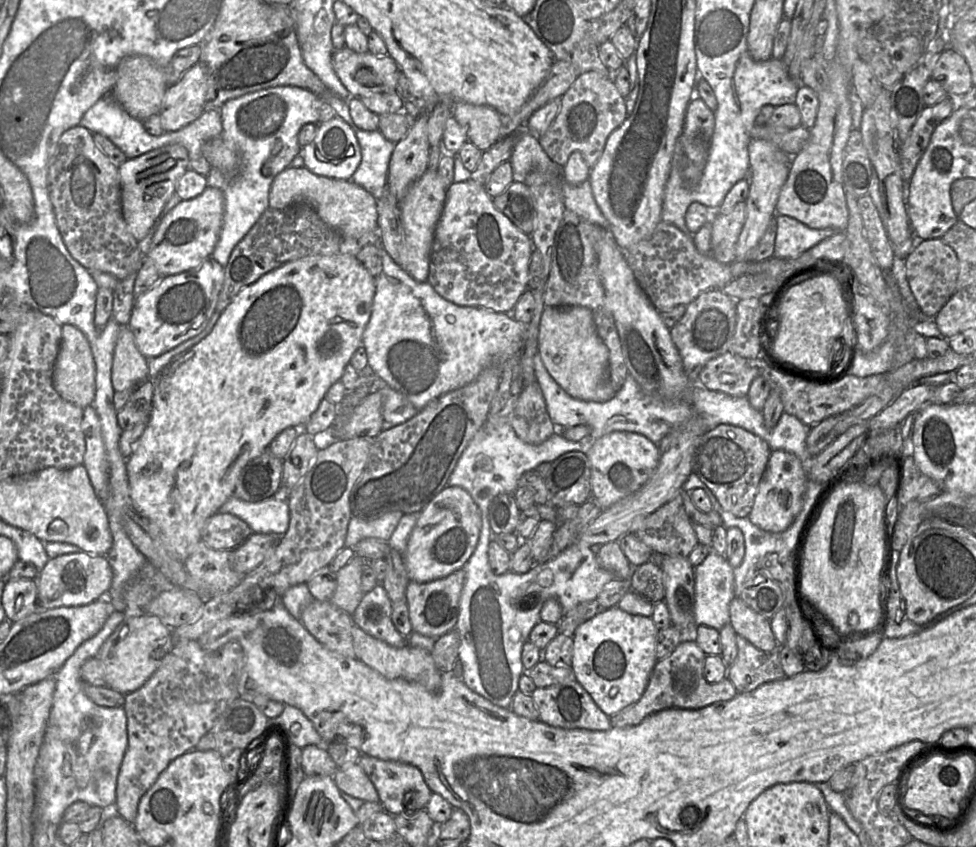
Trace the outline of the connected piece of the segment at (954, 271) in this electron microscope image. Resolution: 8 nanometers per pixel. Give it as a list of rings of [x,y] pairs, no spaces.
[[[942,239],[923,240],[905,258],[906,276],[911,291],[920,308],[921,315],[935,318],[956,292],[959,261],[954,250]]]

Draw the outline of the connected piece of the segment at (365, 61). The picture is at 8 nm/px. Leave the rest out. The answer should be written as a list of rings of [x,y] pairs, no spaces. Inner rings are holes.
[[[344,46],[334,50],[332,65],[353,97],[396,91],[400,68],[388,55],[376,56],[369,51],[357,53]]]

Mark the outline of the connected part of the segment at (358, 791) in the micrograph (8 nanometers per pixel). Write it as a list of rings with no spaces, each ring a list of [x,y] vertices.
[[[358,762],[338,767],[333,779],[343,793],[365,802],[380,802],[375,786]]]

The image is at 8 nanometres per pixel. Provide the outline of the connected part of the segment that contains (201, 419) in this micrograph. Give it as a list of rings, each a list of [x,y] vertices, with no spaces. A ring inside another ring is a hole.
[[[349,254],[308,256],[287,262],[244,287],[221,313],[216,325],[206,337],[173,357],[156,377],[150,379],[153,385],[151,413],[143,434],[132,454],[126,459],[129,494],[134,509],[159,528],[166,549],[173,552],[179,560],[184,562],[195,545],[202,540],[202,530],[206,522],[233,495],[236,482],[245,466],[260,456],[283,430],[304,426],[325,398],[328,389],[341,379],[345,366],[362,345],[362,335],[372,311],[375,280],[375,277]]]

